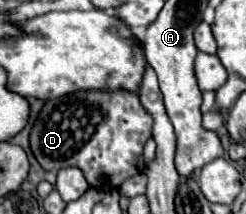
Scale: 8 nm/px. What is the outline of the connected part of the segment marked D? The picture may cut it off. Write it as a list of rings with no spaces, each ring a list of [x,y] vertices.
[[[75,91],[45,101],[31,129],[31,151],[45,171],[79,167],[95,189],[117,189],[123,181],[143,173],[143,147],[151,137],[151,115],[131,91]]]

